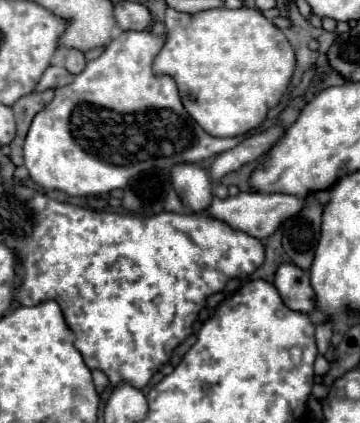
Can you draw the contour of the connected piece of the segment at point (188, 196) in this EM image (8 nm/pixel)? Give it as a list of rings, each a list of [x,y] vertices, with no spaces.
[[[197,163],[175,165],[171,169],[171,181],[185,207],[193,209],[195,213],[205,211],[209,207],[213,197],[211,179],[207,171],[201,169]]]

